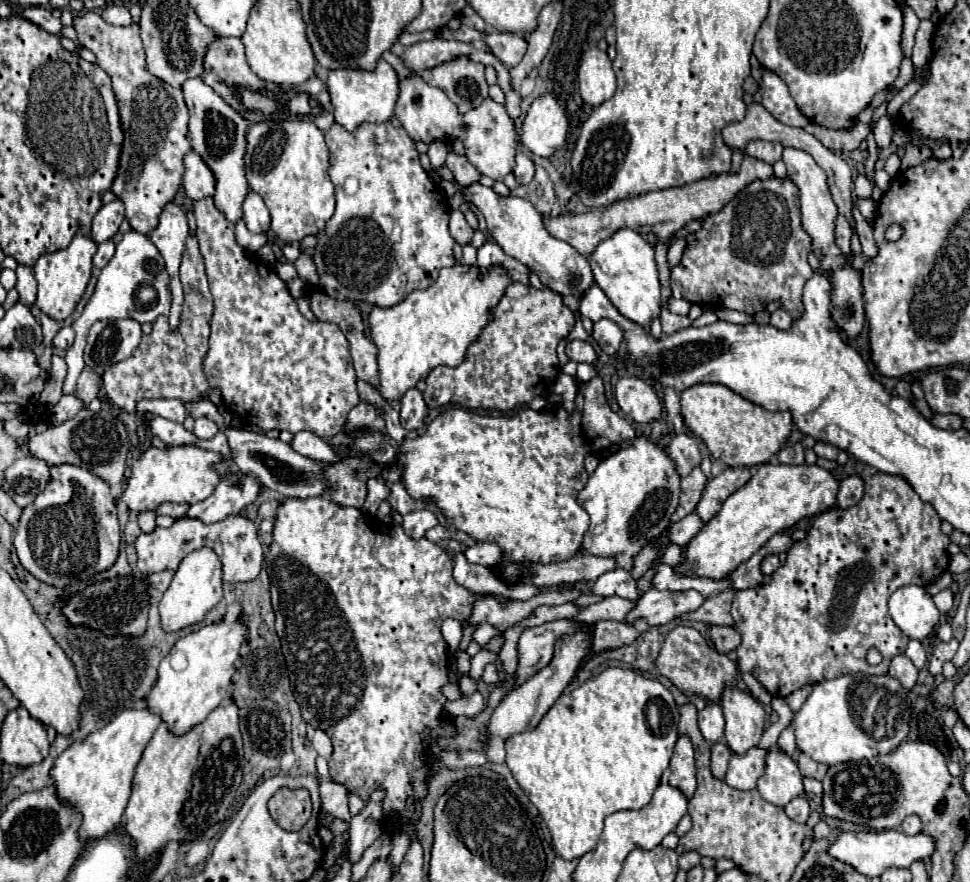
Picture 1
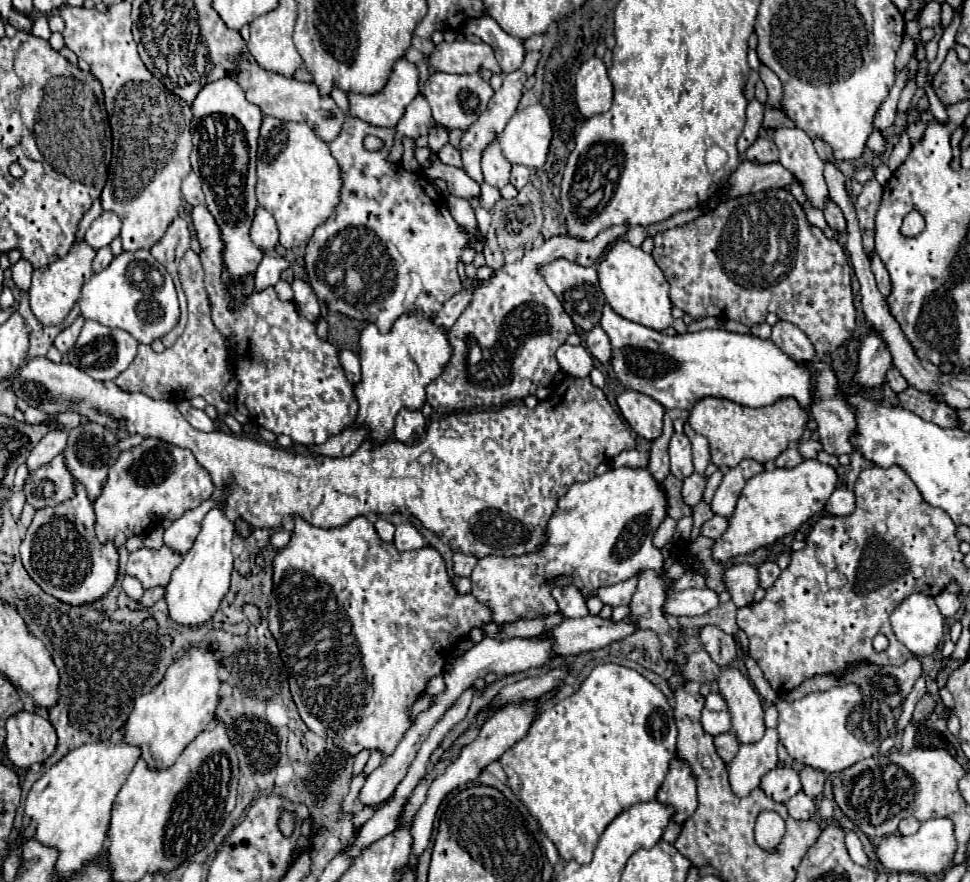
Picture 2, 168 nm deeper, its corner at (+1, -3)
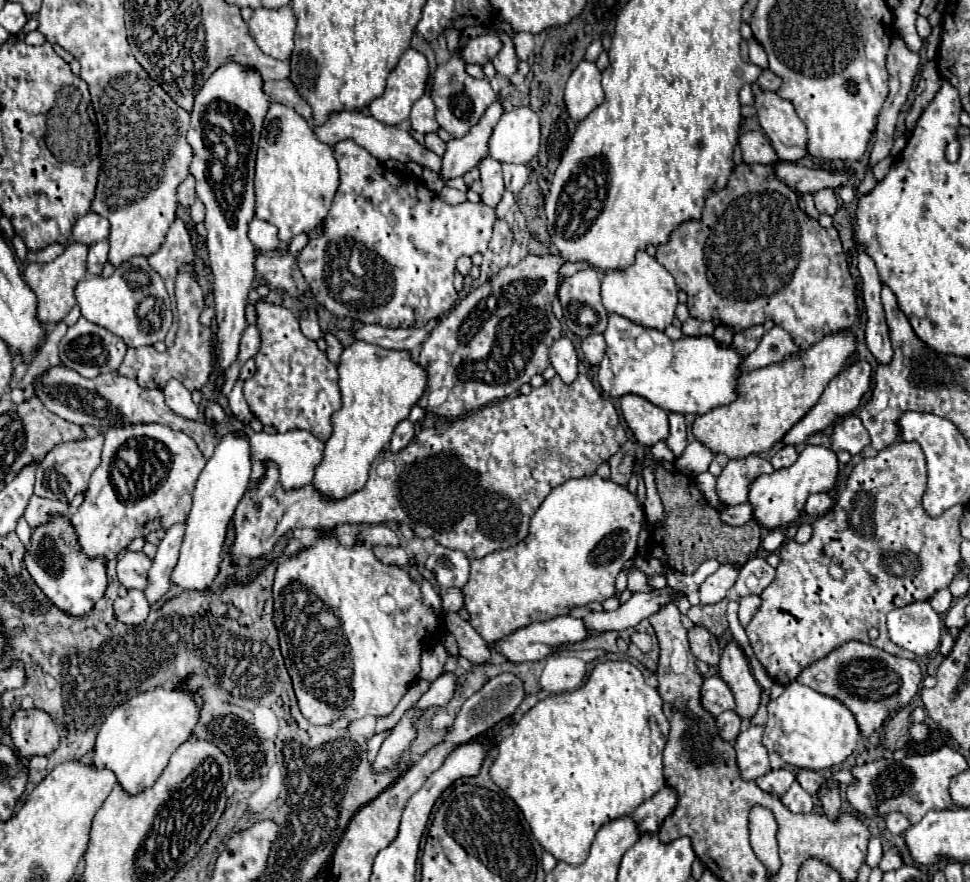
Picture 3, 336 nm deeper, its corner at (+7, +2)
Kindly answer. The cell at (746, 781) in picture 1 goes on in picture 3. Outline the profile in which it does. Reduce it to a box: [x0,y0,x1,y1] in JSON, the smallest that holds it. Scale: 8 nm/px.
[733,726,771,780]

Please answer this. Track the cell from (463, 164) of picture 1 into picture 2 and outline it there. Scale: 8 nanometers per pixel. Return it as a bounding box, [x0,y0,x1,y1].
[439,145,461,167]

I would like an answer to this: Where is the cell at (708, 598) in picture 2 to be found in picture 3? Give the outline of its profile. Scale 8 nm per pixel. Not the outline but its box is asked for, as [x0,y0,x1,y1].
[699,566,739,604]

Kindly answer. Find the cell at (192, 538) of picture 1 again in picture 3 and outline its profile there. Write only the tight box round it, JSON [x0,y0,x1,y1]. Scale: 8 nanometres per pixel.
[117,550,151,590]

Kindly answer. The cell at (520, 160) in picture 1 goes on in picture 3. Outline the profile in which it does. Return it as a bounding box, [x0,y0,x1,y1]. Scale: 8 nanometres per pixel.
[503,164,529,194]

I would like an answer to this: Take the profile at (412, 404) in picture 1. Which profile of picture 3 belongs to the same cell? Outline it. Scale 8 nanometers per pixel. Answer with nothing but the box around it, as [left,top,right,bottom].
[389,420,415,452]

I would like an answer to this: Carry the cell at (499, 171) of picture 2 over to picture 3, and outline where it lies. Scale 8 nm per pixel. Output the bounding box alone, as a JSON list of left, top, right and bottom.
[479,156,503,208]

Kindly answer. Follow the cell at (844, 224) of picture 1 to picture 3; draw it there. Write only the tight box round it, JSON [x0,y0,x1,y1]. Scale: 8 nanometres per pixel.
[813,188,837,216]

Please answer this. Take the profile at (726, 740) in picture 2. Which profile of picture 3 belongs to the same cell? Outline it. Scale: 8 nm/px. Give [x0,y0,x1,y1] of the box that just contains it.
[717,710,741,742]

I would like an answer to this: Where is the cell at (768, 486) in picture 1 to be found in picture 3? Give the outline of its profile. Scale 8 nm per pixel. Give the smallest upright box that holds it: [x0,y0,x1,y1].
[749,446,839,528]

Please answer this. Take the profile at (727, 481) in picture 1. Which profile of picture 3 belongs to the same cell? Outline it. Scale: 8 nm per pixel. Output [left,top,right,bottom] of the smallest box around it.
[717,454,773,506]

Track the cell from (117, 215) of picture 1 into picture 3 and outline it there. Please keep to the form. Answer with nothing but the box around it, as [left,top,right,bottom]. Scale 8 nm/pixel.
[73,212,109,244]

